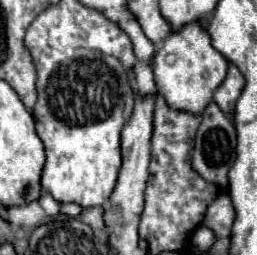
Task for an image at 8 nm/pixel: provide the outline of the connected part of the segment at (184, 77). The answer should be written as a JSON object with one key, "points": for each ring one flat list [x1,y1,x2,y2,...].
{"points":[[190,23,180,33,172,33,166,41,162,41,152,65,158,95,164,97,168,107,188,111,192,115,200,115,200,111,204,111,204,107,212,101,212,95,224,81,228,69,228,61,212,47,210,35,198,23]]}

